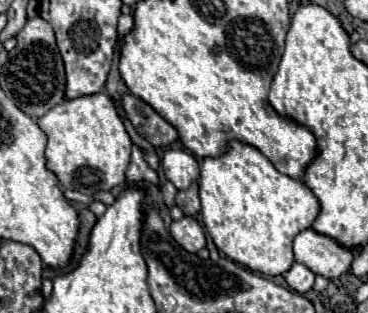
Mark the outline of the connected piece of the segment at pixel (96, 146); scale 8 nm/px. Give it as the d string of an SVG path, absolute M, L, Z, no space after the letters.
M95 93L63 101L39 117L39 127L47 135L47 169L55 173L61 187L91 195L97 191L111 191L125 183L133 143L109 95Z

